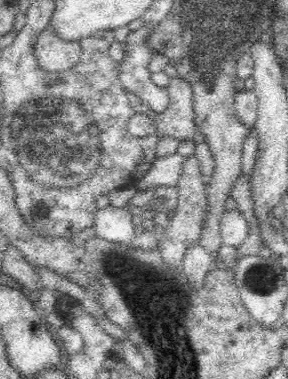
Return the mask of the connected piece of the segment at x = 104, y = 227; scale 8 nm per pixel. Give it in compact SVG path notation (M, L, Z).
M105 207L95 217L95 235L107 239L111 243L127 243L131 245L137 237L137 227L129 209Z

